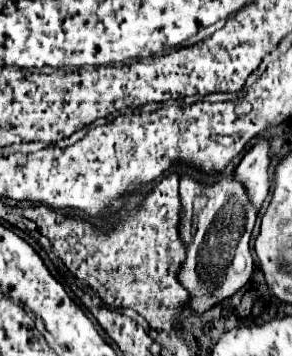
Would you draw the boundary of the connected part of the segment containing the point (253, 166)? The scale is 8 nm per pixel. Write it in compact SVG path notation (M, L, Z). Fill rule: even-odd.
M259 139L257 145L245 157L241 159L239 167L235 169L235 179L247 187L247 195L251 195L251 203L255 203L255 209L259 211L267 193L269 193L269 143L265 139Z

